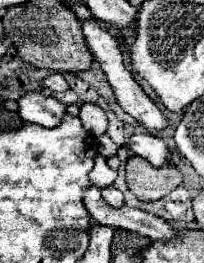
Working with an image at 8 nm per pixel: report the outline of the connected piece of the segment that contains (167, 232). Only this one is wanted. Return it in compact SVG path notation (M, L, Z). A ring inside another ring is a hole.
M93 186L91 190L85 190L85 206L87 206L93 222L101 224L101 226L137 232L151 240L163 240L163 242L169 242L177 236L177 230L167 220L163 220L155 214L143 212L139 208L129 208L129 206L113 208L113 206L105 204L97 186Z

